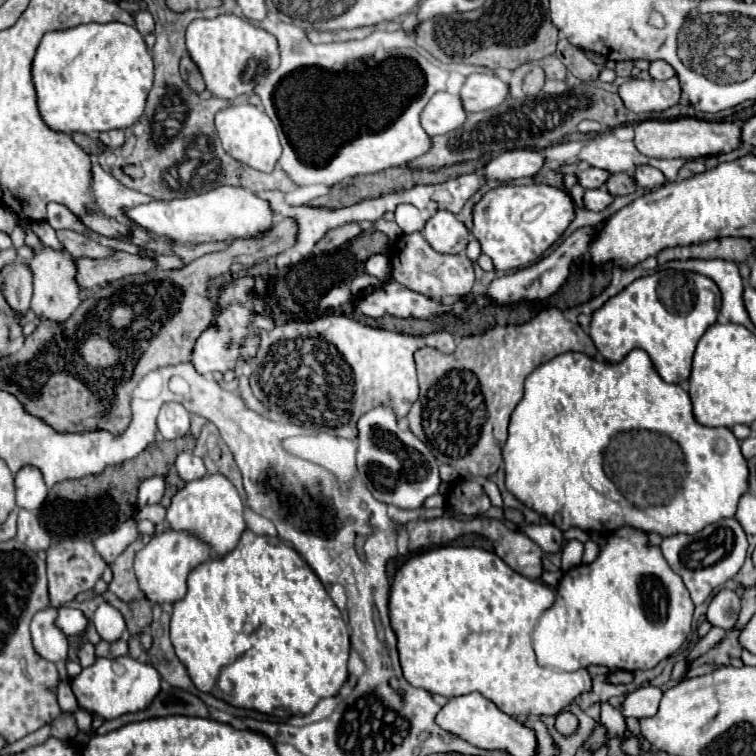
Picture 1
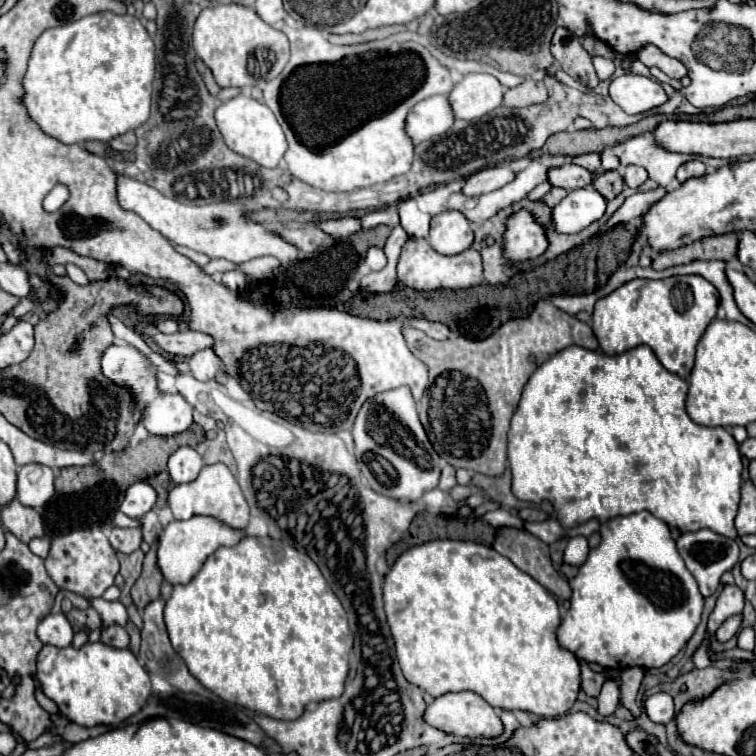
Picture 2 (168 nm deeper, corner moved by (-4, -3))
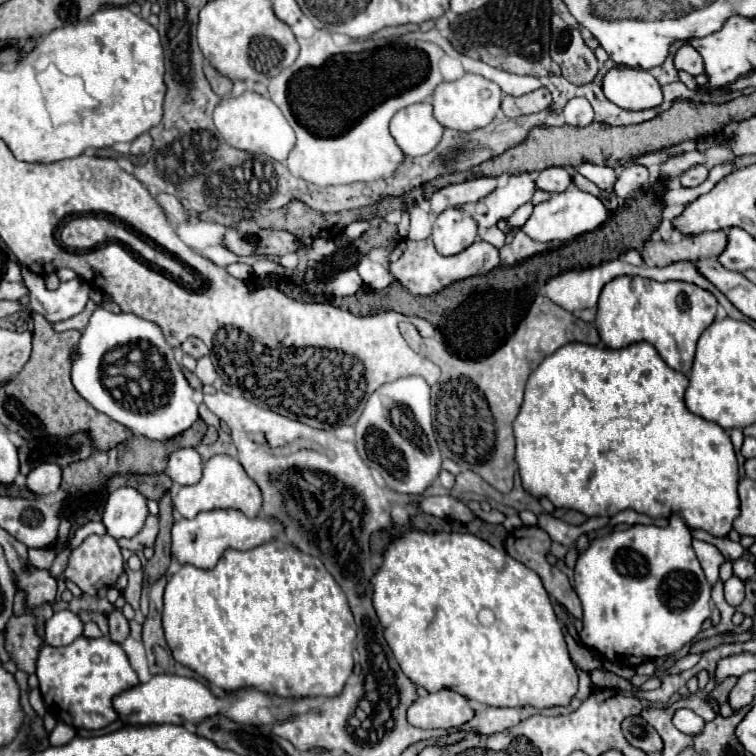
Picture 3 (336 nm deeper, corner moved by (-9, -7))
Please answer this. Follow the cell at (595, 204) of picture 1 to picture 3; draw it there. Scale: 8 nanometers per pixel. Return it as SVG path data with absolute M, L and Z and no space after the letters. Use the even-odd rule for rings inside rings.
M571 186L571 188L567 188L567 192L553 194L547 202L541 202L539 206L535 206L535 210L533 210L531 218L527 220L527 224L523 226L523 230L527 236L531 236L537 242L553 242L553 240L567 242L585 232L593 232L607 220L607 216L609 216L609 210L603 206L603 202L597 196Z

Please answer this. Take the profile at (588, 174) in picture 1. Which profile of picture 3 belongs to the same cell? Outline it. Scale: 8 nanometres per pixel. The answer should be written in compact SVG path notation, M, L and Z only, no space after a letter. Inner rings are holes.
M545 168L539 178L537 178L537 188L545 190L545 192L565 192L571 184L573 184L573 176L565 170L565 168Z

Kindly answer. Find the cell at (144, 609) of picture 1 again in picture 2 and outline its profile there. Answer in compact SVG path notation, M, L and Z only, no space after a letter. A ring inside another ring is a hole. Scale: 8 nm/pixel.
M154 542L150 546L148 554L144 556L142 574L140 574L140 578L132 586L132 600L134 600L134 604L136 604L138 610L144 610L144 606L148 602L152 602L154 596L160 596L162 572L160 572L158 562L156 562L156 550L158 550L158 542Z

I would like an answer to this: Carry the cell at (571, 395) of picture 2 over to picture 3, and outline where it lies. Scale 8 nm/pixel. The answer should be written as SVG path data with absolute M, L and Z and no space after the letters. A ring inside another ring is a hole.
M579 342L565 344L555 354L547 356L539 364L537 370L531 372L529 382L527 382L527 396L523 400L519 416L513 422L513 430L515 430L515 438L517 438L515 462L519 466L519 474L523 470L525 490L531 496L547 496L557 508L573 508L587 516L611 518L613 514L627 510L627 508L647 514L651 518L669 518L673 514L679 514L687 528L691 528L691 530L701 528L715 538L727 538L727 534L733 530L733 520L741 512L739 494L737 494L739 464L737 464L735 450L733 450L733 444L731 444L731 438L727 436L727 432L721 426L717 426L715 422L703 420L687 410L685 400L683 400L687 384L689 384L689 380L685 378L685 374L669 368L663 362L663 358L657 354L657 350L647 342L637 342L637 344L631 344L621 350L609 350L609 348L599 348L599 346L579 344Z

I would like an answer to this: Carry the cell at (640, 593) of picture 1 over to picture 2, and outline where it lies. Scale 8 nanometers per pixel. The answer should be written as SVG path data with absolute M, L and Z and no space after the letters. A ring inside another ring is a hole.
M650 512L608 520L600 526L600 534L602 542L598 548L590 550L586 562L570 580L570 610L558 628L558 640L576 658L596 662L608 670L622 670L628 666L660 668L692 638L700 624L704 596L700 594L694 576L684 566L682 556L678 556L676 540L670 536L668 524L654 518Z

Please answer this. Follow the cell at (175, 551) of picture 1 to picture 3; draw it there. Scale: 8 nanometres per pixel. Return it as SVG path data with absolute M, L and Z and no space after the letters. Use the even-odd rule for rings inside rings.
M211 510L211 512L201 512L193 520L177 520L173 524L173 542L171 542L171 556L179 564L193 564L197 568L209 570L215 568L217 560L221 554L229 548L235 550L251 550L271 538L275 538L283 528L275 524L273 520L263 520L263 518L247 518L239 510Z

